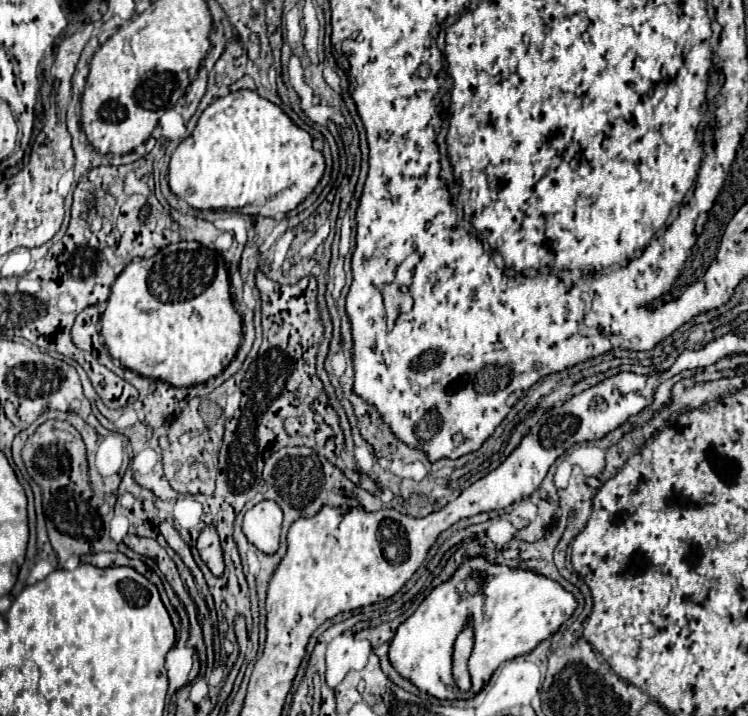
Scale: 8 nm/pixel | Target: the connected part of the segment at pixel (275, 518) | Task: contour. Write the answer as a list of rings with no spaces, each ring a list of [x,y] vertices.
[[[260,501],[246,511],[242,531],[246,539],[264,553],[274,553],[278,549],[282,527],[282,511],[276,501]]]

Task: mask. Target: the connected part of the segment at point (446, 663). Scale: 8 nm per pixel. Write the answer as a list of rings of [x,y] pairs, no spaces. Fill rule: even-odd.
[[[472,557],[464,561],[456,573],[432,589],[432,593],[418,605],[418,609],[408,617],[396,631],[392,643],[390,643],[390,663],[392,667],[406,679],[410,679],[420,691],[436,697],[436,699],[466,699],[474,697],[492,677],[492,673],[498,669],[500,663],[530,653],[538,643],[554,635],[562,623],[566,623],[576,609],[576,599],[572,593],[568,593],[560,583],[536,575],[526,569],[512,569],[506,565],[494,565],[486,561],[484,557]],[[464,627],[474,629],[474,651],[470,655],[470,677],[472,677],[472,689],[460,691],[452,677],[452,653],[454,653],[454,641],[458,633]]]

